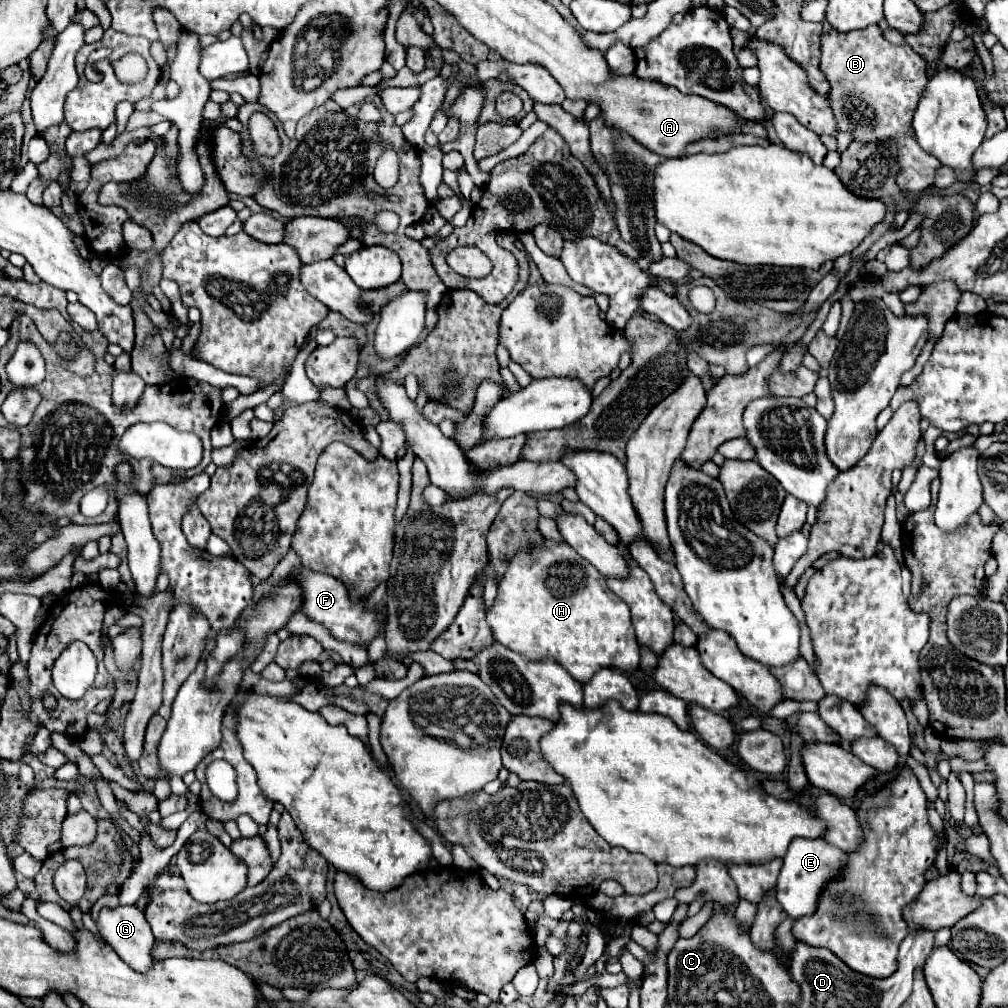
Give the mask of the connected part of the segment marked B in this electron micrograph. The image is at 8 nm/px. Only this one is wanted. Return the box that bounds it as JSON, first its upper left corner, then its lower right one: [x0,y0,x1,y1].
[820,26,942,192]

